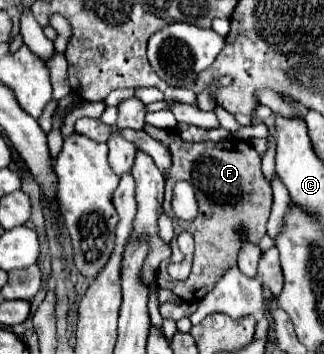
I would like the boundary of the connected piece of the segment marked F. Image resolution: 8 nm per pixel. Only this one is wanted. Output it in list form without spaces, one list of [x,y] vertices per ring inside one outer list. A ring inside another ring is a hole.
[[[148,123],[144,125],[144,131],[152,139],[164,143],[172,155],[172,167],[166,177],[164,203],[170,203],[174,181],[180,179],[194,183],[194,187],[206,195],[206,205],[202,213],[192,223],[184,225],[186,231],[190,231],[196,239],[194,267],[188,281],[170,279],[170,275],[162,267],[158,269],[158,277],[156,277],[160,287],[172,289],[180,299],[188,303],[200,301],[208,291],[214,289],[214,285],[220,281],[224,271],[236,265],[236,255],[240,251],[240,239],[242,239],[234,231],[236,223],[248,229],[250,241],[254,243],[258,243],[266,233],[266,221],[270,217],[270,205],[272,205],[272,187],[266,183],[260,171],[260,155],[246,141],[228,139],[224,143],[212,143],[212,141],[188,143],[182,141],[174,129],[158,129]]]

